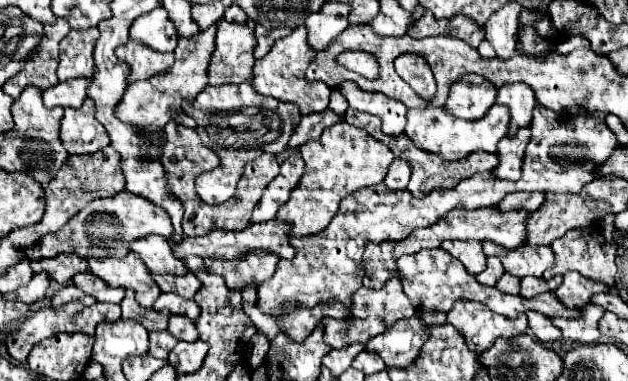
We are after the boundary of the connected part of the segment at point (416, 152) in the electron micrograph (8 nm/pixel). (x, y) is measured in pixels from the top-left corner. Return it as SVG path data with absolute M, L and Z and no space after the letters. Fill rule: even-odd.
M389 136L387 138L387 146L391 148L391 152L395 154L395 158L401 158L405 162L409 162L411 166L411 180L409 180L409 186L407 190L415 196L415 198L421 198L421 196L427 196L431 190L437 190L437 188L455 188L461 180L469 178L469 176L475 176L479 172L487 172L487 170L493 170L499 160L497 160L497 154L491 154L491 152L473 152L473 156L467 156L465 160L455 160L455 162L449 162L449 160L443 160L441 156L437 154L429 154L429 152L421 152L419 148L415 148L415 144L405 136Z

